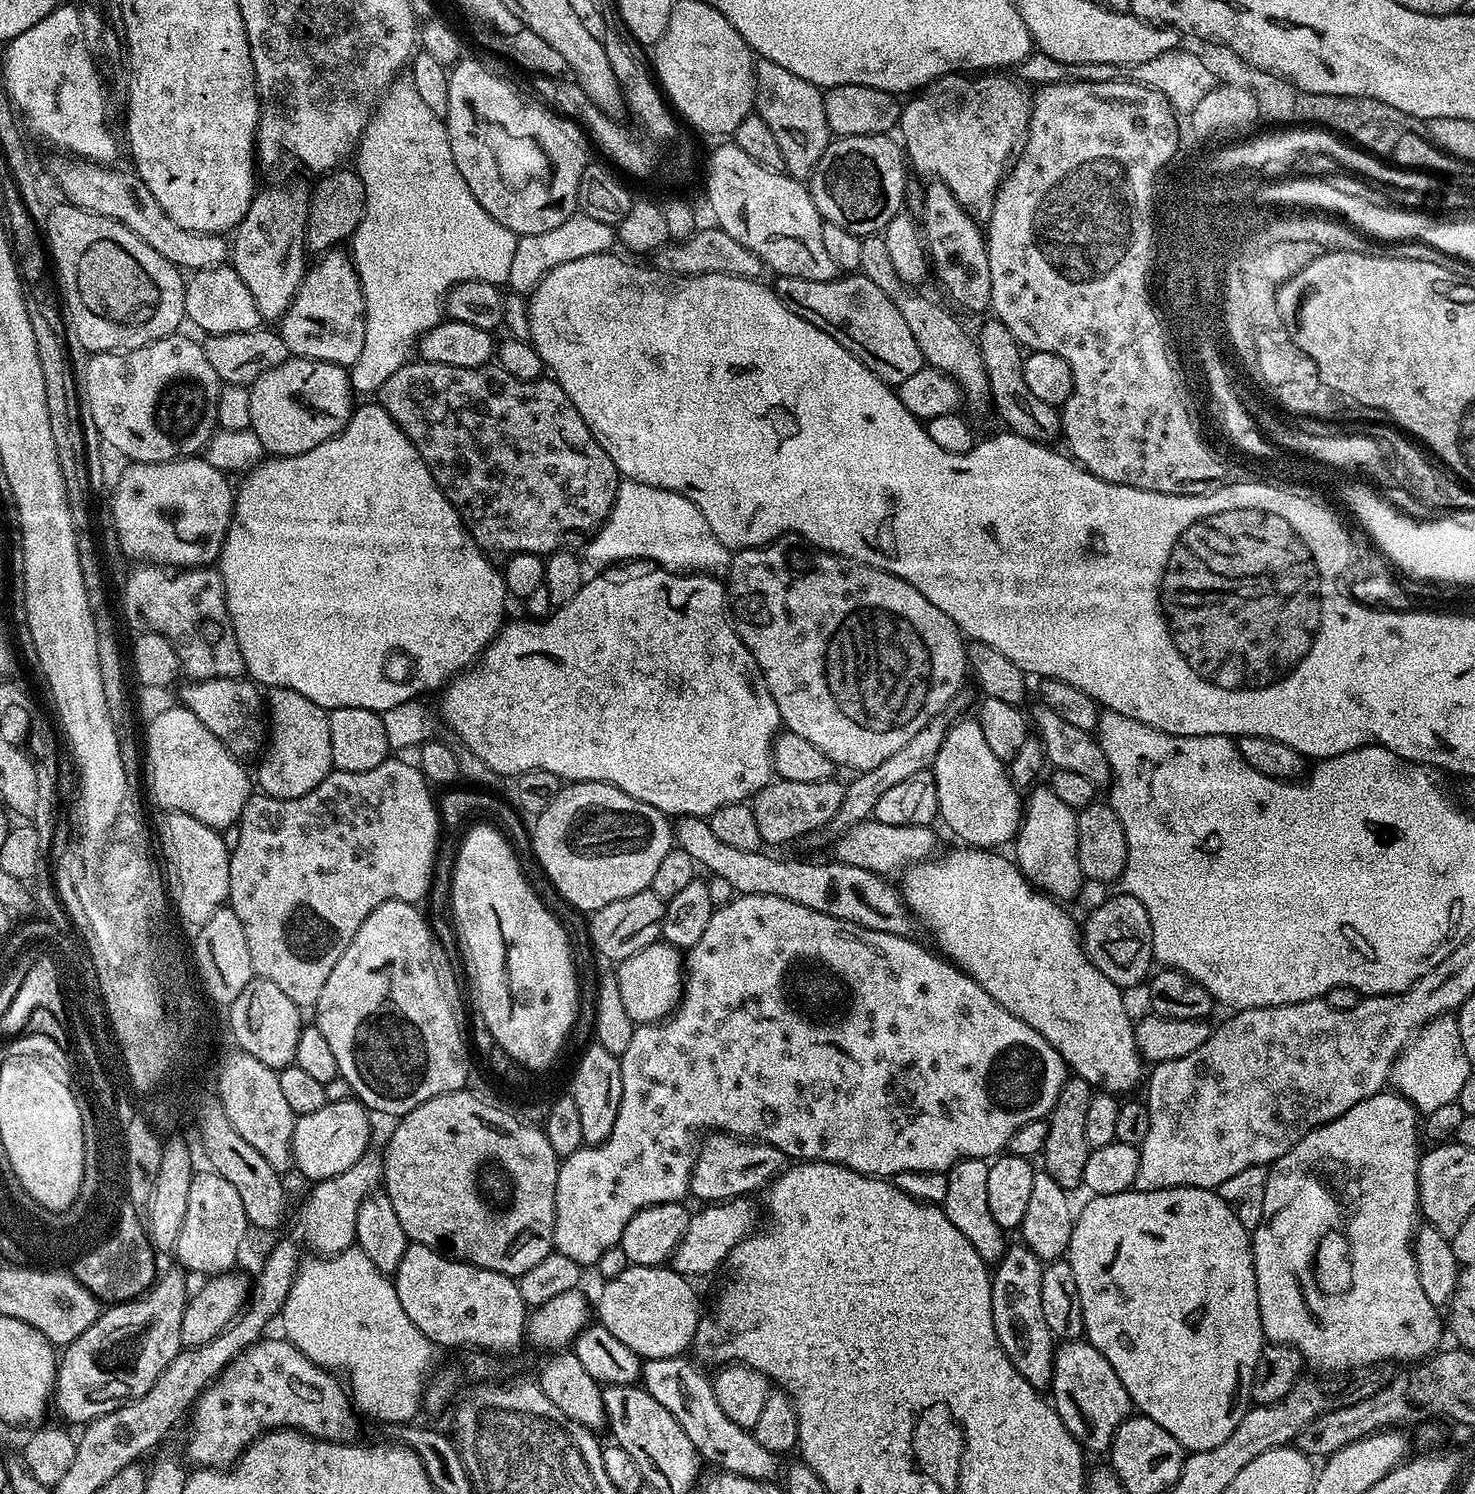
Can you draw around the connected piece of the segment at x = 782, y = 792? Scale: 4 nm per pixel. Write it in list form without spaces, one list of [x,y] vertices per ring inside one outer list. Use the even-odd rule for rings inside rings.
[[[773,779],[761,792],[751,797],[750,807],[754,814],[754,822],[758,822],[758,834],[762,834],[764,844],[784,844],[787,840],[796,840],[799,836],[811,837],[813,832],[818,832],[838,814],[838,806],[842,806],[845,785],[839,784],[839,779],[823,780],[822,782],[790,782],[789,780]]]

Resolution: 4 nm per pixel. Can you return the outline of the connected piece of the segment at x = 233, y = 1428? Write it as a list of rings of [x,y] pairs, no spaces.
[[[261,1338],[245,1352],[238,1353],[192,1405],[187,1459],[192,1459],[193,1465],[231,1466],[249,1444],[273,1430],[295,1430],[318,1440],[352,1442],[357,1439],[358,1412],[345,1385],[340,1385],[329,1369],[310,1362],[289,1340],[268,1339]]]

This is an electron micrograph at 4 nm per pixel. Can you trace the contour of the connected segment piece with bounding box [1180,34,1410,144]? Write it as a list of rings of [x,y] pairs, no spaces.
[[[1186,34],[1181,37],[1180,46],[1181,49],[1197,57],[1201,61],[1201,65],[1214,76],[1215,81],[1249,91],[1254,96],[1255,102],[1258,103],[1258,118],[1262,122],[1263,120],[1276,122],[1278,126],[1318,123],[1345,137],[1352,136],[1356,141],[1364,144],[1390,142],[1401,131],[1405,131],[1409,125],[1410,117],[1389,104],[1378,102],[1377,99],[1362,96],[1314,94],[1291,86],[1288,87],[1280,77],[1250,67],[1248,63],[1238,57],[1238,54],[1234,53],[1234,50],[1222,46],[1221,43],[1198,38],[1197,35]]]

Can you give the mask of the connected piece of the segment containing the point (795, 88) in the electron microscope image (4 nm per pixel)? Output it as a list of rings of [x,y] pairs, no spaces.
[[[788,74],[783,78],[784,93],[781,96],[776,92],[768,92],[765,96],[764,93],[757,95],[754,108],[766,122],[766,126],[774,130],[774,138],[778,138],[787,175],[804,182],[811,177],[830,143],[830,129],[824,105],[825,93],[816,85],[794,75]]]

